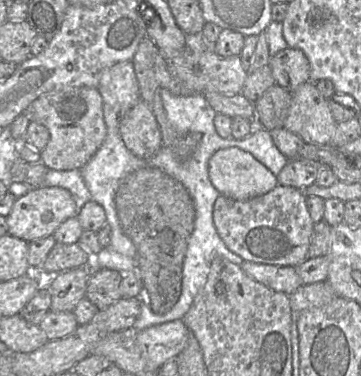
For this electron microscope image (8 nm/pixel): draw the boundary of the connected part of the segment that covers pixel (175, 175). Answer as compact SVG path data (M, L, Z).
M162 88L162 89L160 89L160 96L161 96L161 100L162 100L162 104L163 104L163 108L165 110L166 116L167 116L169 122L171 123L171 125L173 126L173 128L178 133L187 133L190 131L200 132L202 134L202 138L199 142L199 145L196 149L196 151L194 152L194 154L186 161L178 160L175 157L173 151L165 145L163 145L151 157L141 158L141 159L146 159L147 166L140 168L140 169L130 173L129 175L127 175L120 182L119 187L117 189L117 192L116 192L116 195L115 195L115 205L116 205L117 215L118 215L119 221L120 221L120 225L122 227L124 234L126 236L128 236L131 239L131 241L133 242L133 244L135 245L135 248L137 251L137 257L136 257L137 273L142 280L144 292L145 292L146 296L148 297L150 307L151 307L152 311L156 314L164 314L167 311L169 311L172 308L172 306L177 302L177 300L180 296L180 293L181 293L183 261L184 261L185 253L187 250L188 240L189 240L191 233L193 232L194 225L195 225L195 219L196 219L196 208L195 208L195 203L194 203L193 197L189 192L190 189L198 188L198 192L200 192L200 196L203 196L203 199L211 199L210 203L209 203L211 213L213 213L213 206L214 206L215 200L220 195L218 190L213 186L213 184L211 183L211 181L209 179L208 164L209 164L209 160L212 157L212 155L219 149L228 148L228 147L238 147L244 151L251 153L258 161L260 161L263 165L265 165L274 174L275 177L277 177L279 172L282 170L282 168L288 162L288 158L274 144L270 131L266 130L265 128L263 128L259 125L255 125L254 130L247 137L242 138L242 139L235 139L232 136L229 136L226 138L221 137L217 133L217 131L215 129L215 125L214 125L214 117L216 115L216 111L210 106L210 104L205 99L203 94L196 93L196 94L187 95L187 96L179 96L179 95L172 94L169 90L167 90L165 88Z

